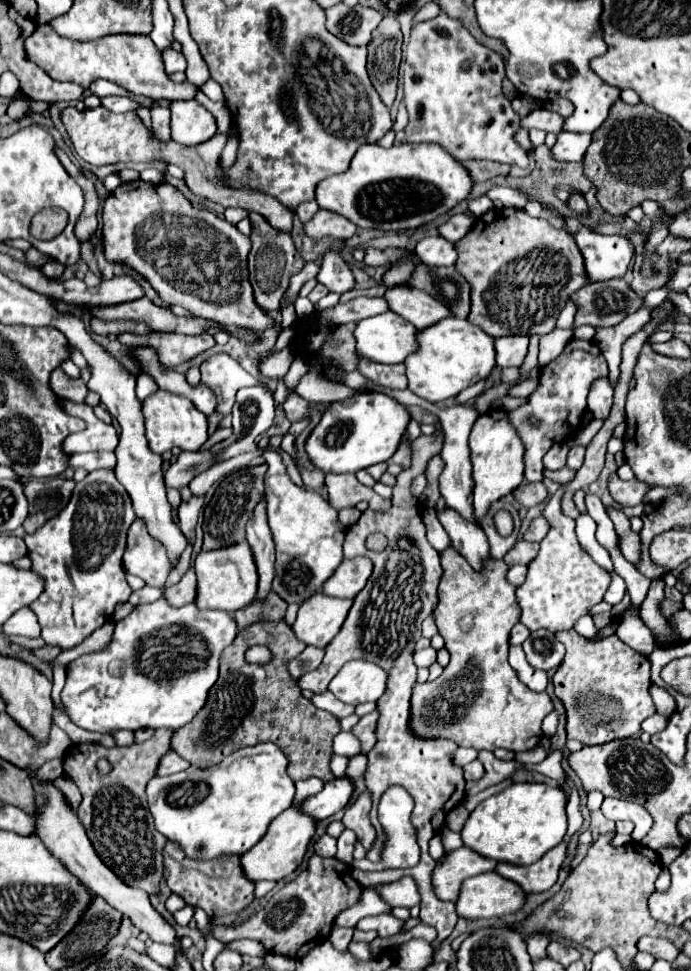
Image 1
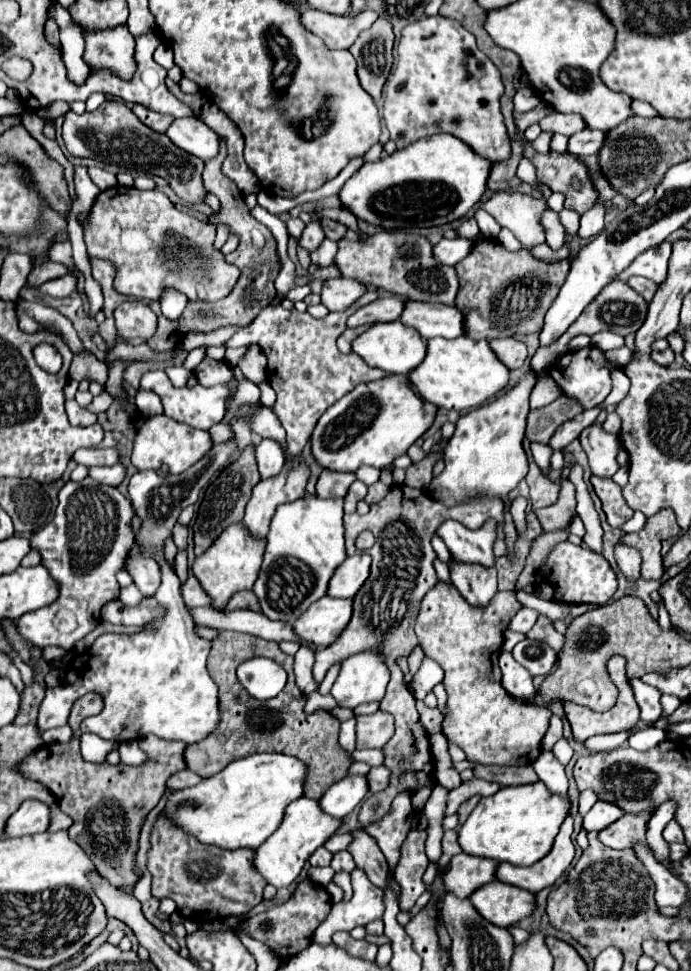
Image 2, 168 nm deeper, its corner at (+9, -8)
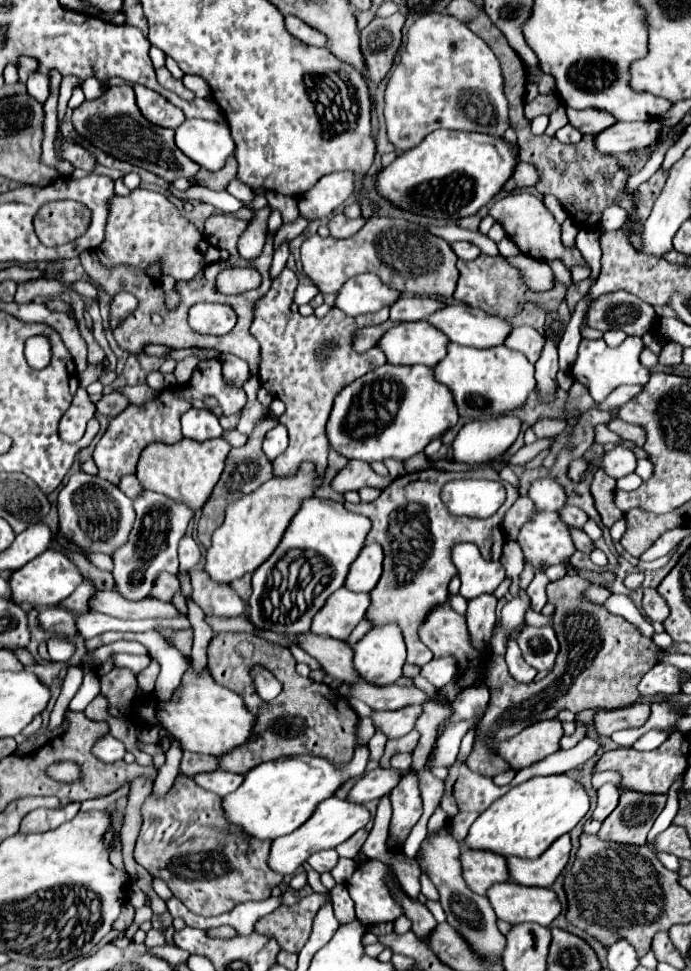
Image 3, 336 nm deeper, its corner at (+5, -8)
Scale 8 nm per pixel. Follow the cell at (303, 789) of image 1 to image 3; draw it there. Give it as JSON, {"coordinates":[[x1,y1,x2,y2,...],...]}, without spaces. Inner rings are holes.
{"coordinates":[[330,797,314,809,314,813,310,815,310,821,300,825,296,831,272,841,268,865,272,871,280,873,282,877,294,875,296,869,302,867,312,853,322,851,322,849,332,849,332,847,344,843,350,835,354,835,358,829,362,829,368,821,370,821,370,813,364,805,354,805,354,803,342,801,338,797]]}

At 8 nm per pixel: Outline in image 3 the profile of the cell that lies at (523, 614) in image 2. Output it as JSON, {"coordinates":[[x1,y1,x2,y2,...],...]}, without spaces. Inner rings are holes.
{"coordinates":[[538,573,532,583,528,585,528,595,530,595,530,601,532,601,532,609,534,611,542,611,542,607,546,605,546,585,550,583,550,579,544,575,544,573]]}

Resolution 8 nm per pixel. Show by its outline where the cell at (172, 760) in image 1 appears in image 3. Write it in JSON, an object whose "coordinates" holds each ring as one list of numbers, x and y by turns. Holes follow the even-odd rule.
{"coordinates":[[210,771,210,773,198,773,194,775,194,781,198,787,206,789,206,791,212,791,216,795,226,795,226,793,232,793,234,789,238,789,238,785,242,783,242,775,236,775,236,773,226,773,226,771]]}

